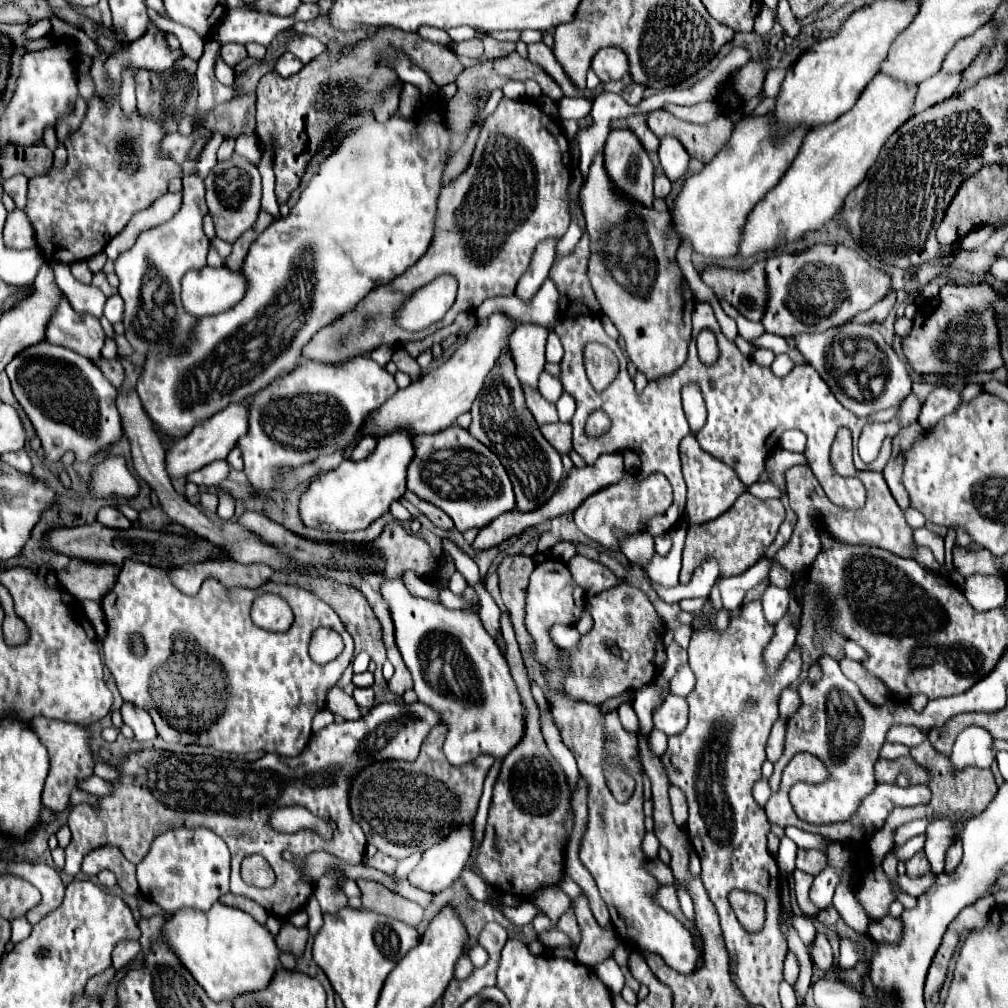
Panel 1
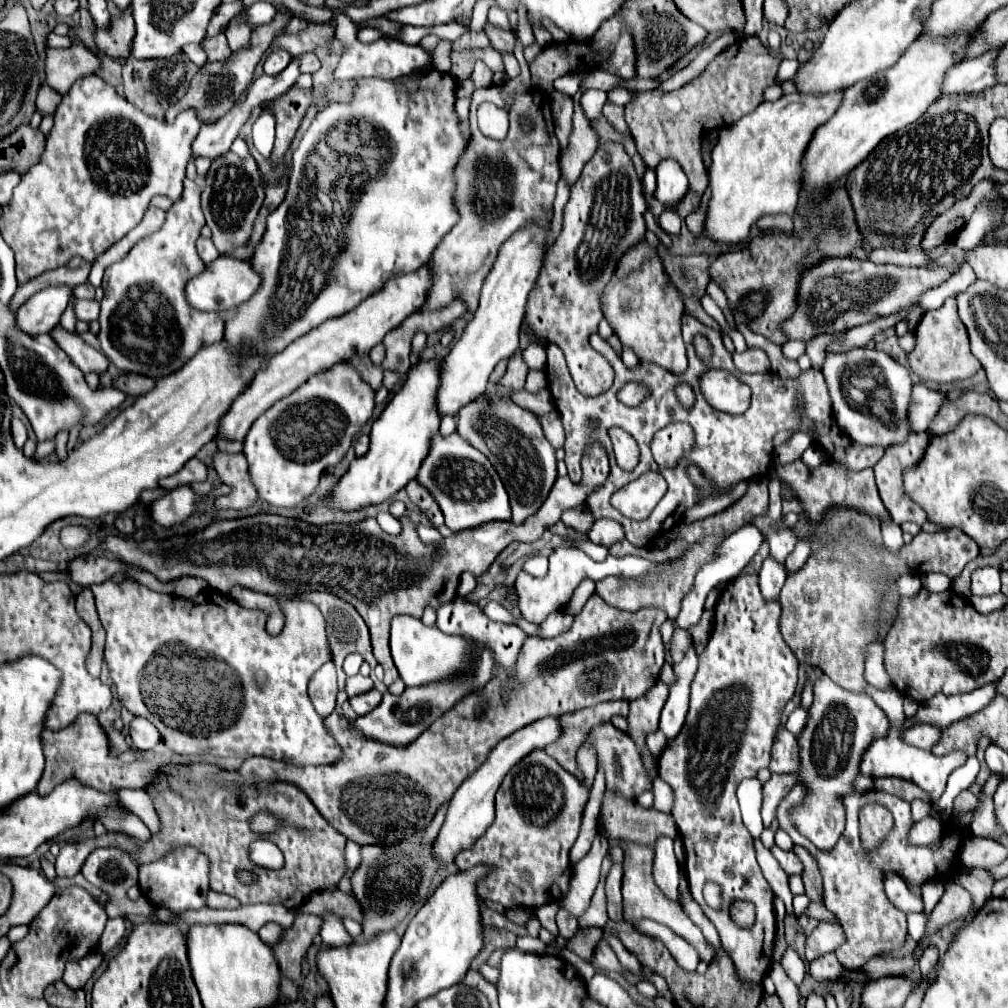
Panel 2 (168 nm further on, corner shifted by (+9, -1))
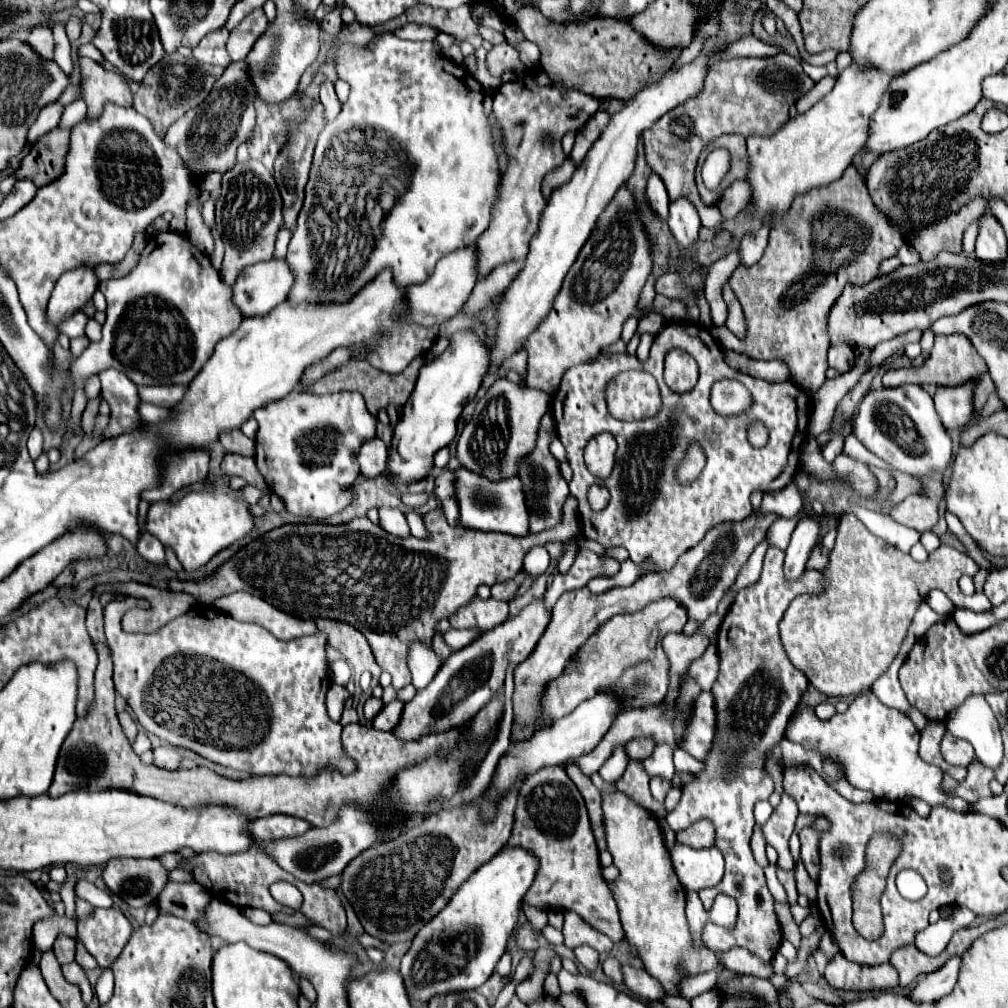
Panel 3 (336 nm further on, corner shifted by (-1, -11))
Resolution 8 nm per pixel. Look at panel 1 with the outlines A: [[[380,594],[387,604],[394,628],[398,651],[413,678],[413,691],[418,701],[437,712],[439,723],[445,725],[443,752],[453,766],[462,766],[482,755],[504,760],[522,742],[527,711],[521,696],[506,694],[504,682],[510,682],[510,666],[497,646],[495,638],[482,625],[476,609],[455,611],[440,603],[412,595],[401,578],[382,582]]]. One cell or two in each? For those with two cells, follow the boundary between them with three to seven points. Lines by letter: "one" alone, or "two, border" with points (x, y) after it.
A: one

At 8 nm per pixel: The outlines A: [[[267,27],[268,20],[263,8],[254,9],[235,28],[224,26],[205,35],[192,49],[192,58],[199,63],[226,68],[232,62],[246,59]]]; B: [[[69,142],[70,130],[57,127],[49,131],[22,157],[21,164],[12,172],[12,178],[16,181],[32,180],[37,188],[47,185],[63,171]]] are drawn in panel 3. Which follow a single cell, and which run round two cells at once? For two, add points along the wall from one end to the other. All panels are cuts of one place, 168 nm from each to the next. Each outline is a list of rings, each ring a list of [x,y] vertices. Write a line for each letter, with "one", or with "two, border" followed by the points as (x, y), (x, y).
A: two, border (230, 29), (225, 48), (232, 61)
B: one

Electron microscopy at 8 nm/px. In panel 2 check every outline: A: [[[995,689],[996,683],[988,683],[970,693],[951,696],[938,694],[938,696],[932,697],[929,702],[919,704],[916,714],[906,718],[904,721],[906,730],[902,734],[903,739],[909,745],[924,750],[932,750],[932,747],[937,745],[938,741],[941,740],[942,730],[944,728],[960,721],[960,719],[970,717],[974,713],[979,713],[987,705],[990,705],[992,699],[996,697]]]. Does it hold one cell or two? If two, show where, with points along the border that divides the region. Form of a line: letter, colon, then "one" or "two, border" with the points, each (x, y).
A: two, border (906, 729), (921, 722), (935, 724), (942, 729)

